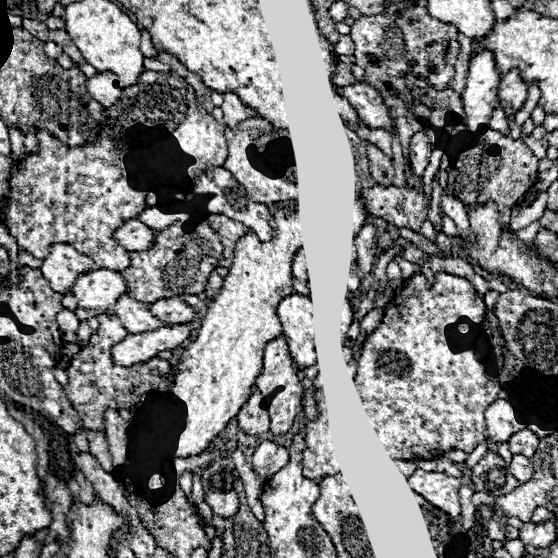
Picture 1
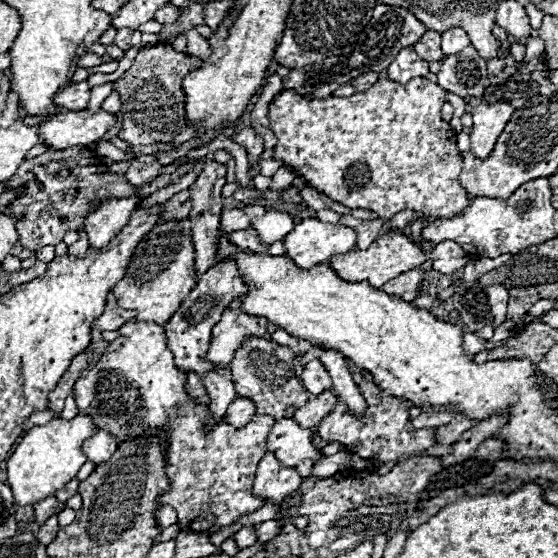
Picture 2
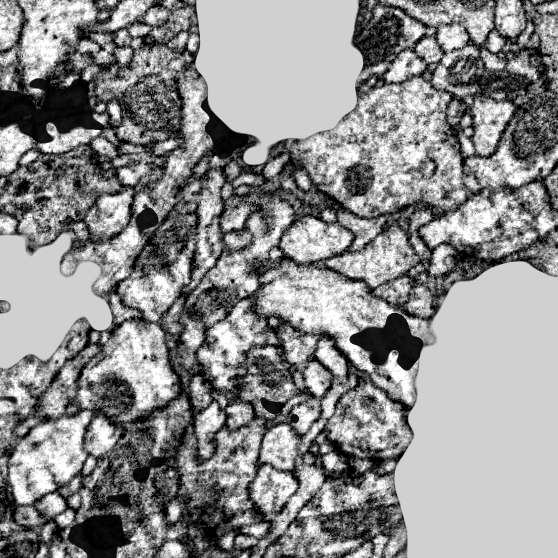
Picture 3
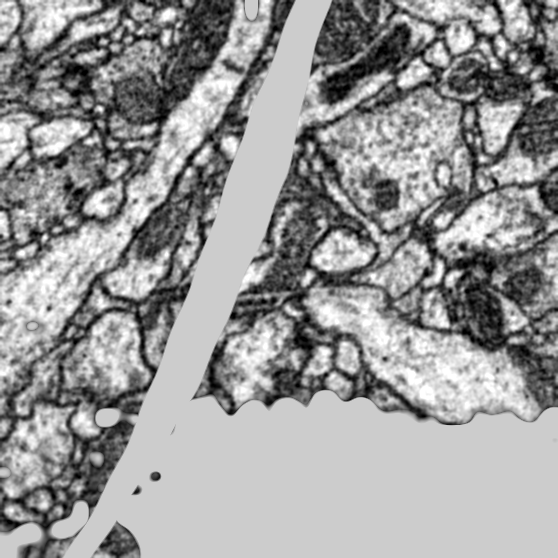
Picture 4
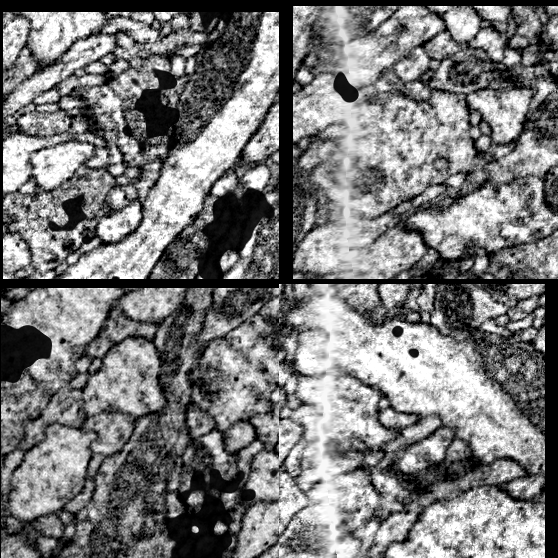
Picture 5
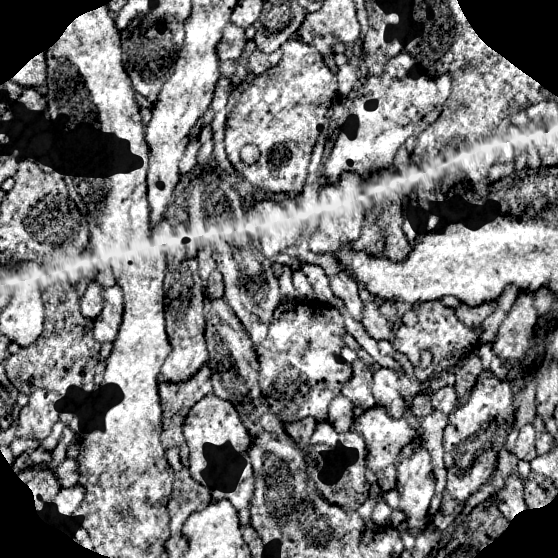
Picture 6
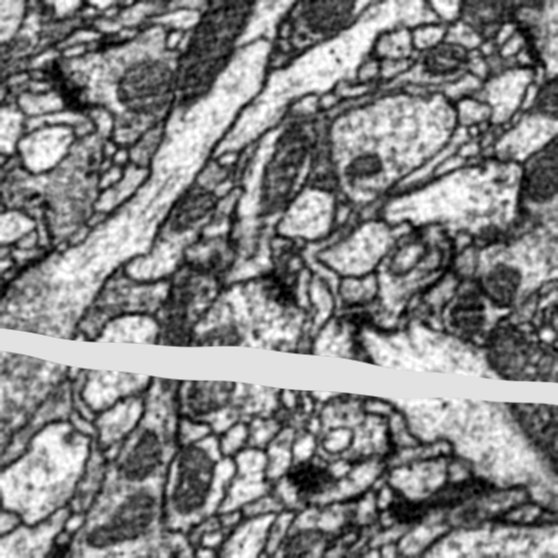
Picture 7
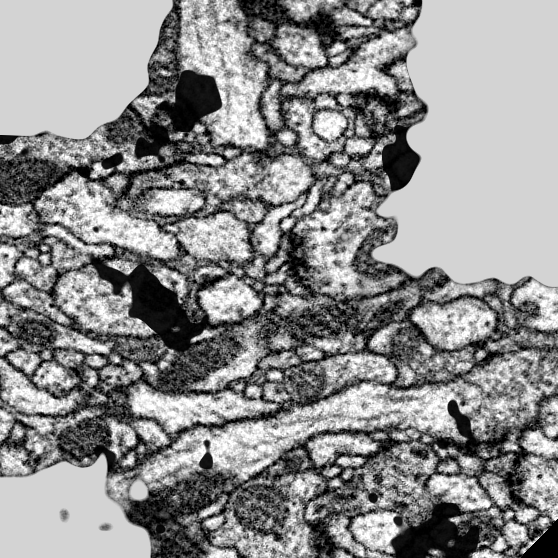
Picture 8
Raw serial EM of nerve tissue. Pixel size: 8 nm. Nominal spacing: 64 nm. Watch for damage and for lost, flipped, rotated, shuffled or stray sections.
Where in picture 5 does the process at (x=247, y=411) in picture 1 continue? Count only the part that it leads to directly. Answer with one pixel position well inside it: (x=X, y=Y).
(x=364, y=296)

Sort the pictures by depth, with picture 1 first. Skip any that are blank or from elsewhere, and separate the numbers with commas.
1, 2, 3, 4, 5, 6, 7, 8

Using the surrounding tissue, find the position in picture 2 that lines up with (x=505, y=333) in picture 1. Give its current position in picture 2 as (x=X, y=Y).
(x=320, y=64)

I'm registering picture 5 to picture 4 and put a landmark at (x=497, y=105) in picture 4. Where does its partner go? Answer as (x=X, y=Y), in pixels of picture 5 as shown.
(x=503, y=98)

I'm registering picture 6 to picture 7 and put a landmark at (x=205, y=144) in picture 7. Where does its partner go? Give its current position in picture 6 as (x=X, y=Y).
(x=137, y=235)

